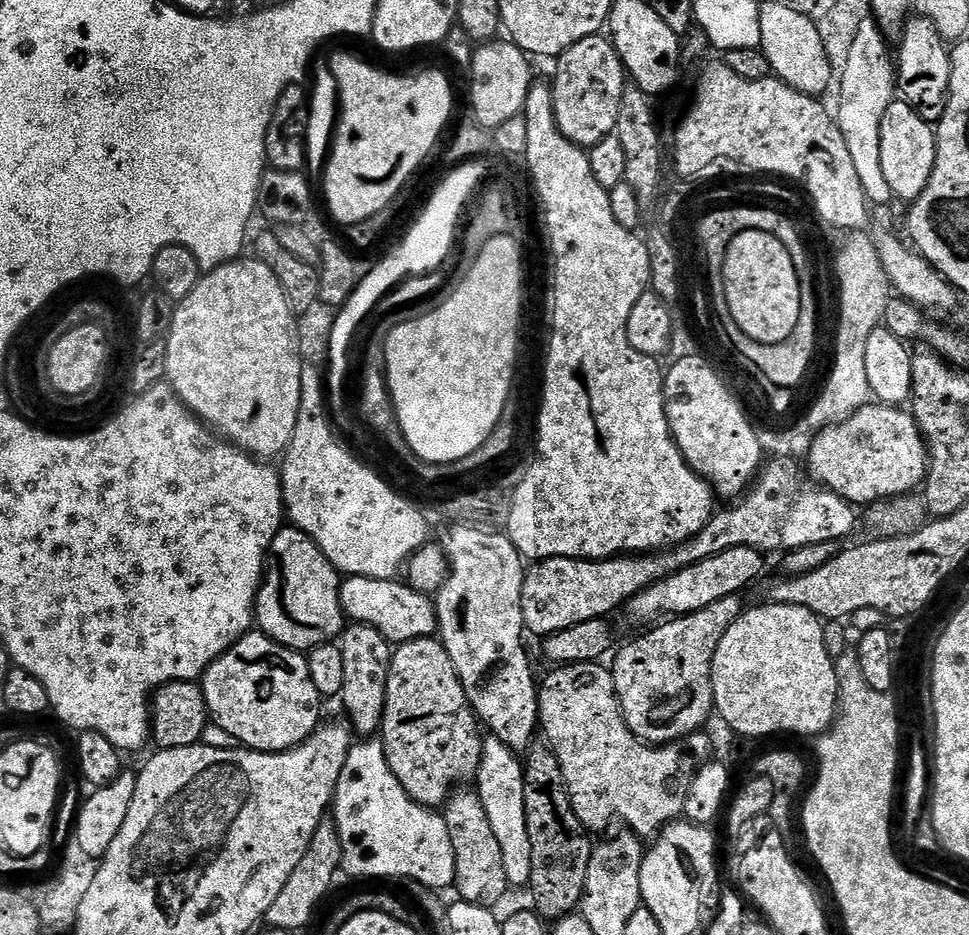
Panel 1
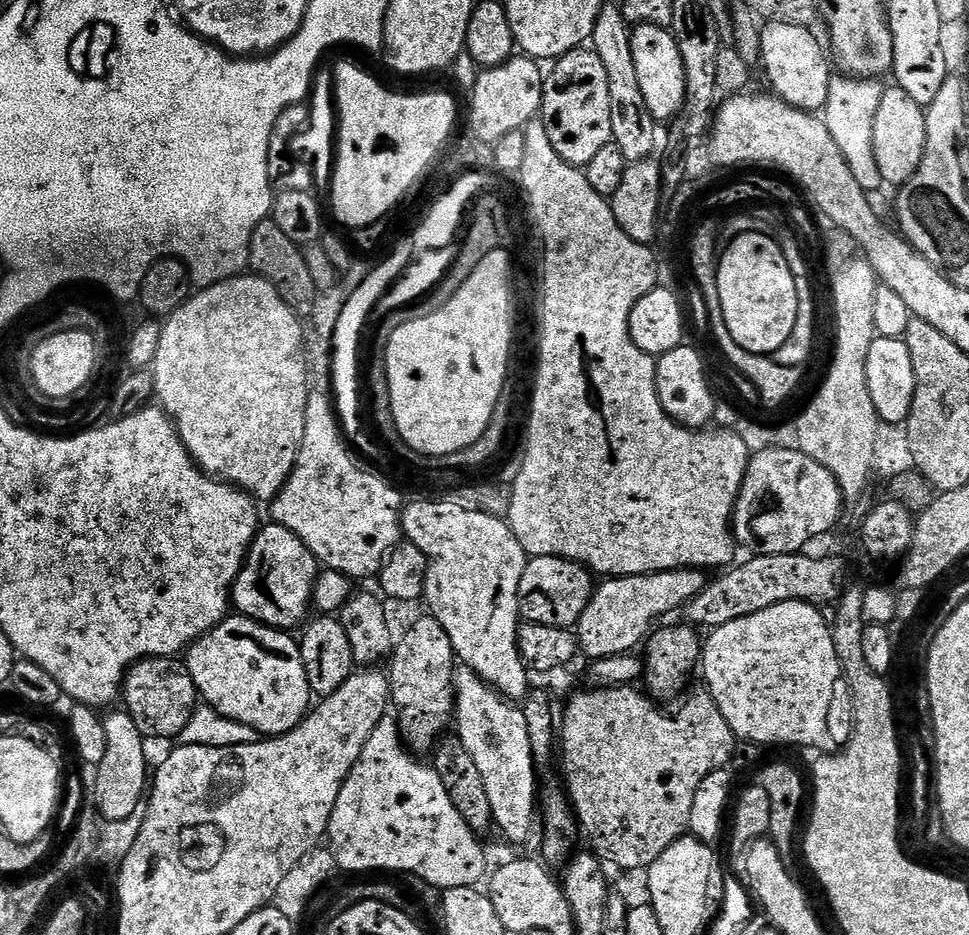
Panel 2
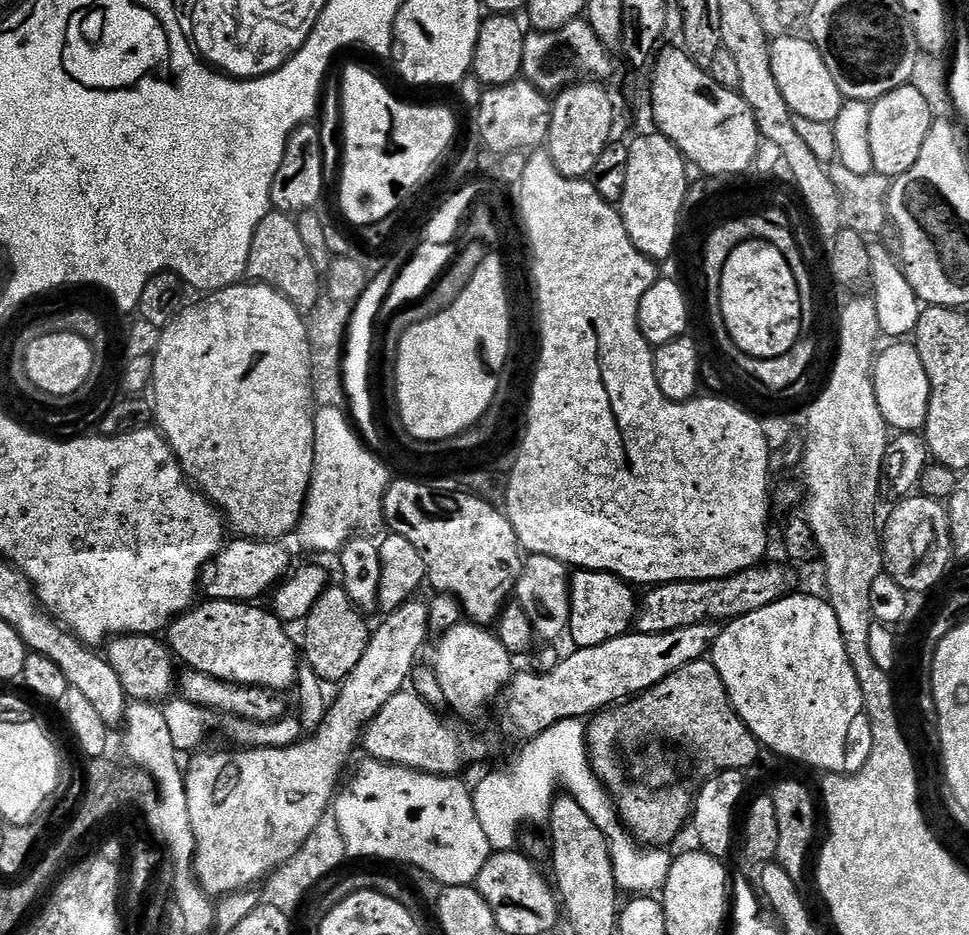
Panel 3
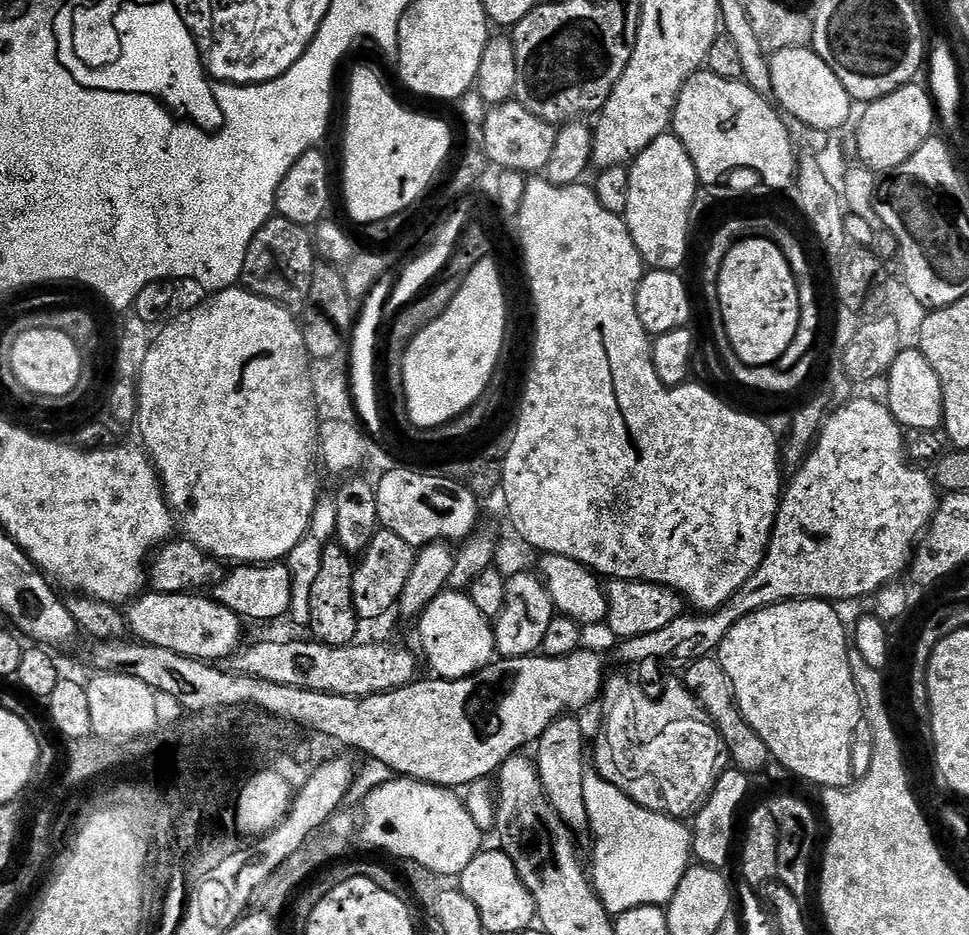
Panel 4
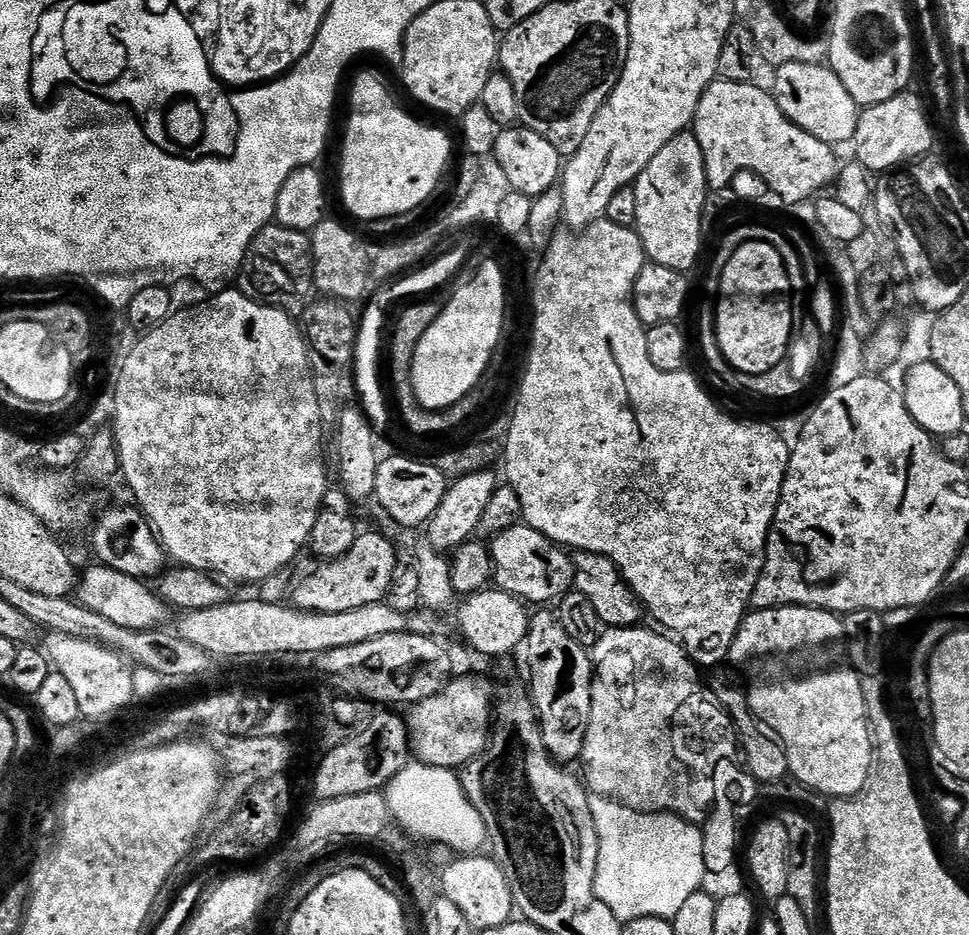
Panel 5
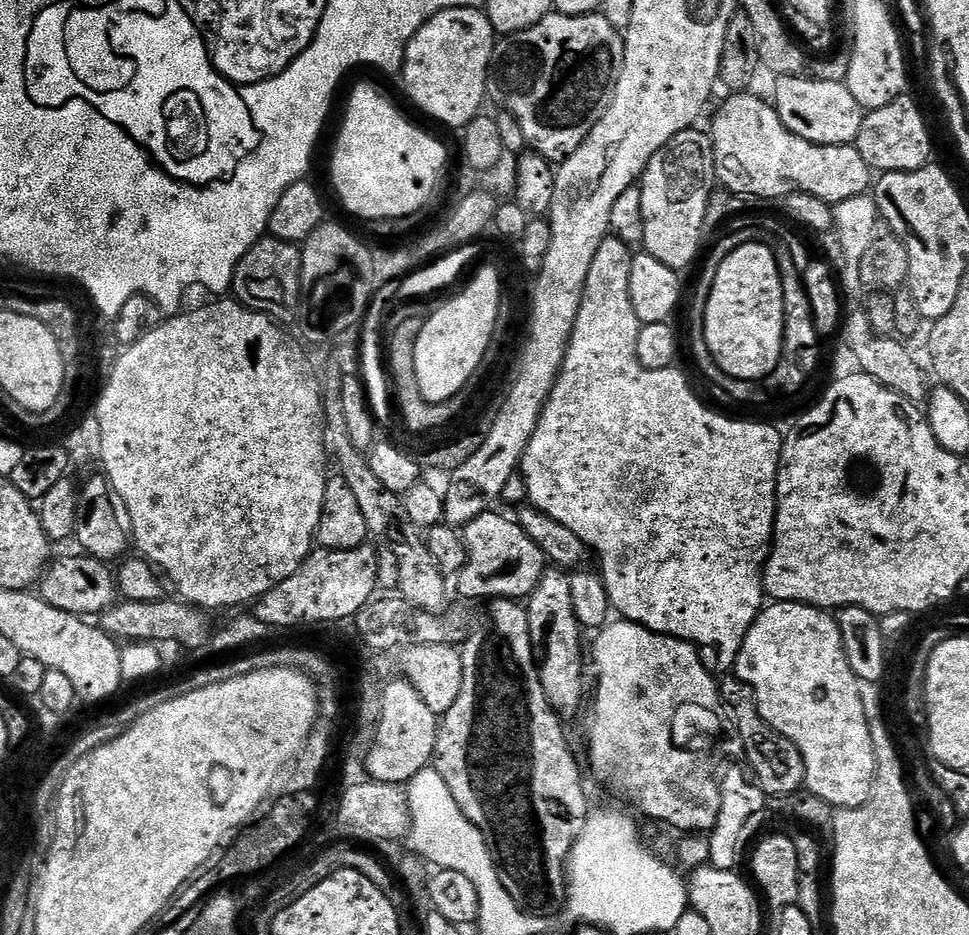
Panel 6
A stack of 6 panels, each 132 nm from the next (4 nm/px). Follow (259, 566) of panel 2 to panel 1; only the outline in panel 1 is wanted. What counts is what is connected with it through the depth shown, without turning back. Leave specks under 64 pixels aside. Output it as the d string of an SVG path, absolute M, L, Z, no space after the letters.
M281 528L268 548L264 578L256 595L254 620L259 631L303 653L333 643L346 627L344 607L340 605L341 583L340 572L301 528Z

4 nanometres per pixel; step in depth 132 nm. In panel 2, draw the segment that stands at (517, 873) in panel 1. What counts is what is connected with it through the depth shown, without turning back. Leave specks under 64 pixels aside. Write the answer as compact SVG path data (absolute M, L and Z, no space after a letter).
M459 667L453 675L453 684L456 694L456 735L482 775L493 825L506 839L523 845L533 835L532 822L534 818L536 820L538 802L538 768L532 756L526 717L519 705L505 700L469 668Z

